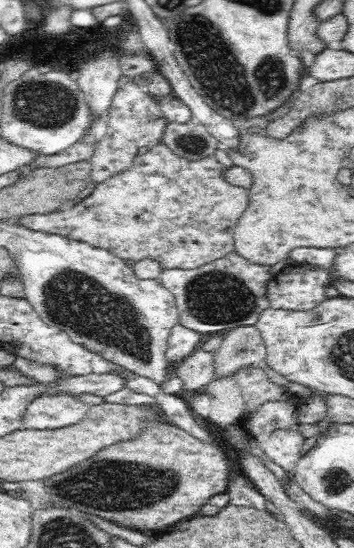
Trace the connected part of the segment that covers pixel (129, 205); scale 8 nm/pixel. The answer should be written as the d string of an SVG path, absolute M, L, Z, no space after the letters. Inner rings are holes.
M162 143L134 158L130 168L99 183L80 205L58 208L56 212L25 215L17 223L32 231L66 236L68 239L106 248L120 259L154 259L162 269L197 268L235 251L234 230L249 204L249 190L225 180L225 167L212 156L187 160L177 156Z

